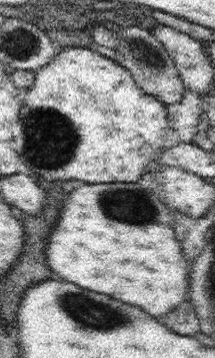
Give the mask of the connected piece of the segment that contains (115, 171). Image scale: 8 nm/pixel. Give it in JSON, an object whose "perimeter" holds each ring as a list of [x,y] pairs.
{"perimeter":[[[68,47],[61,53],[56,54],[56,57],[38,69],[35,73],[34,84],[25,91],[22,107],[20,109],[19,123],[24,129],[24,151],[20,153],[22,163],[28,167],[29,173],[36,173],[46,181],[74,181],[80,179],[84,183],[106,183],[114,181],[138,181],[146,178],[145,176],[156,167],[158,159],[167,151],[164,147],[166,135],[170,132],[168,125],[168,112],[166,112],[166,104],[158,101],[157,97],[144,93],[136,84],[134,77],[130,71],[126,70],[122,64],[106,58],[91,49],[80,47]]]}

